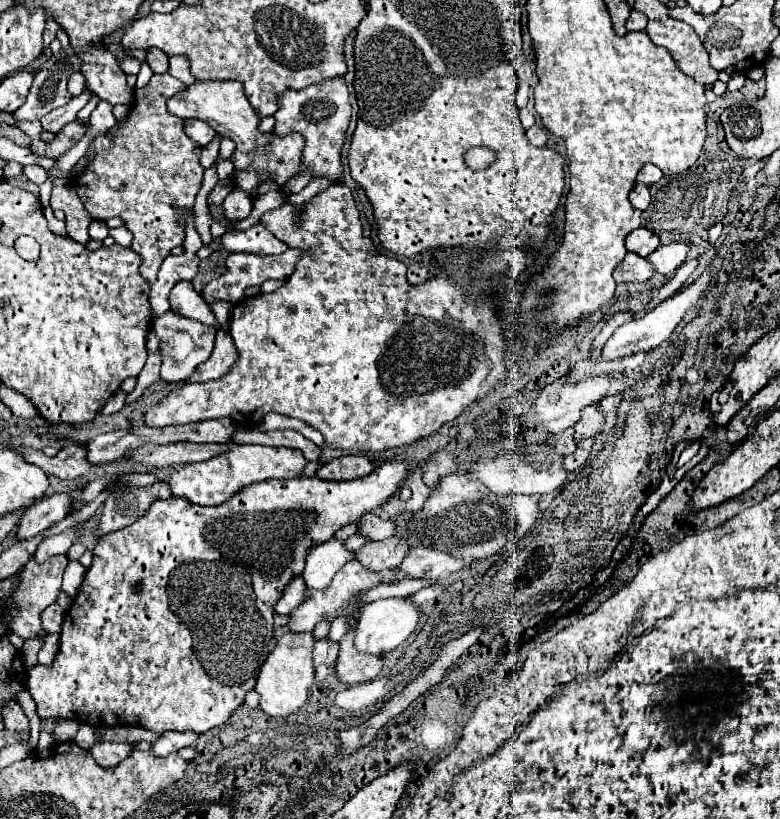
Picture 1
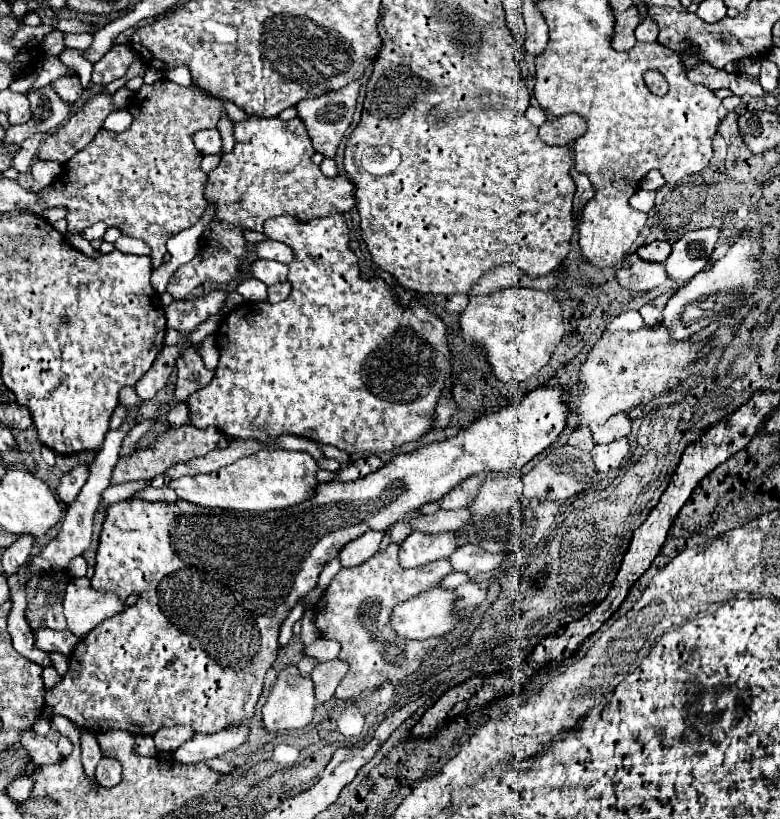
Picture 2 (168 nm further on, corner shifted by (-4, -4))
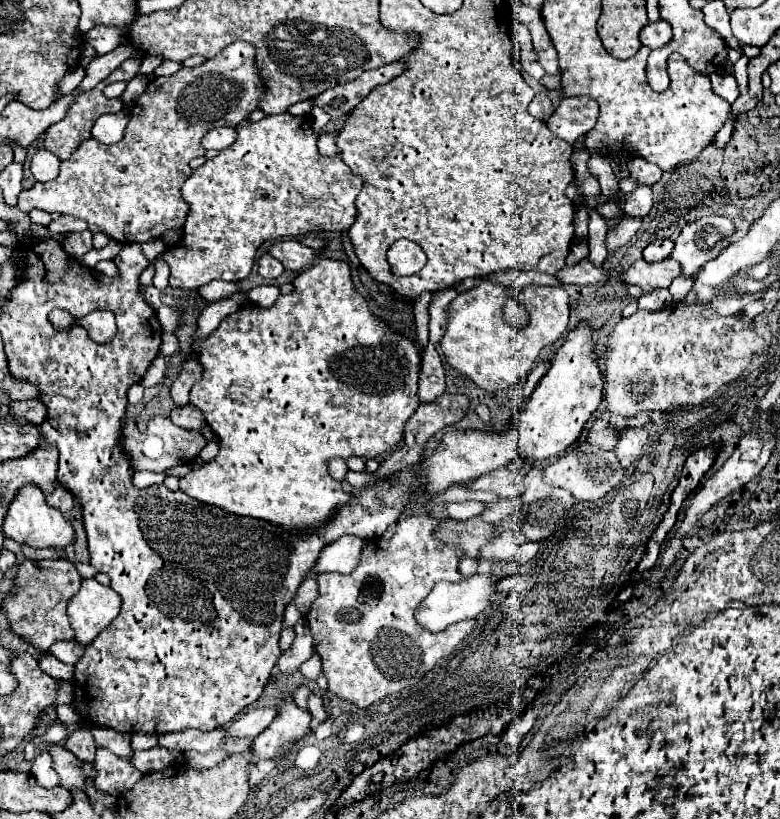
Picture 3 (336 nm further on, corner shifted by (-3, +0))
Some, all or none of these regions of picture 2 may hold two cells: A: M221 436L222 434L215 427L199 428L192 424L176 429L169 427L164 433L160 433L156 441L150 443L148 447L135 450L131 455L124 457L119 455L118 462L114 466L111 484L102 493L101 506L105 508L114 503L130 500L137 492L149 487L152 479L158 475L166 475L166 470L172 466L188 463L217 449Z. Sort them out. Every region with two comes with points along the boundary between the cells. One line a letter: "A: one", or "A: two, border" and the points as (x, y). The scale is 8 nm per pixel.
A: two, border (150, 481), (138, 479), (111, 484)

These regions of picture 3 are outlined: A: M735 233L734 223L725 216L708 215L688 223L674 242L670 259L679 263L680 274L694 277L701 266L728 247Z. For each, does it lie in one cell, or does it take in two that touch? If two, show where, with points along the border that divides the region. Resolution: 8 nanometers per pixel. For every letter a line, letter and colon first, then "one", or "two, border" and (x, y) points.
A: one

